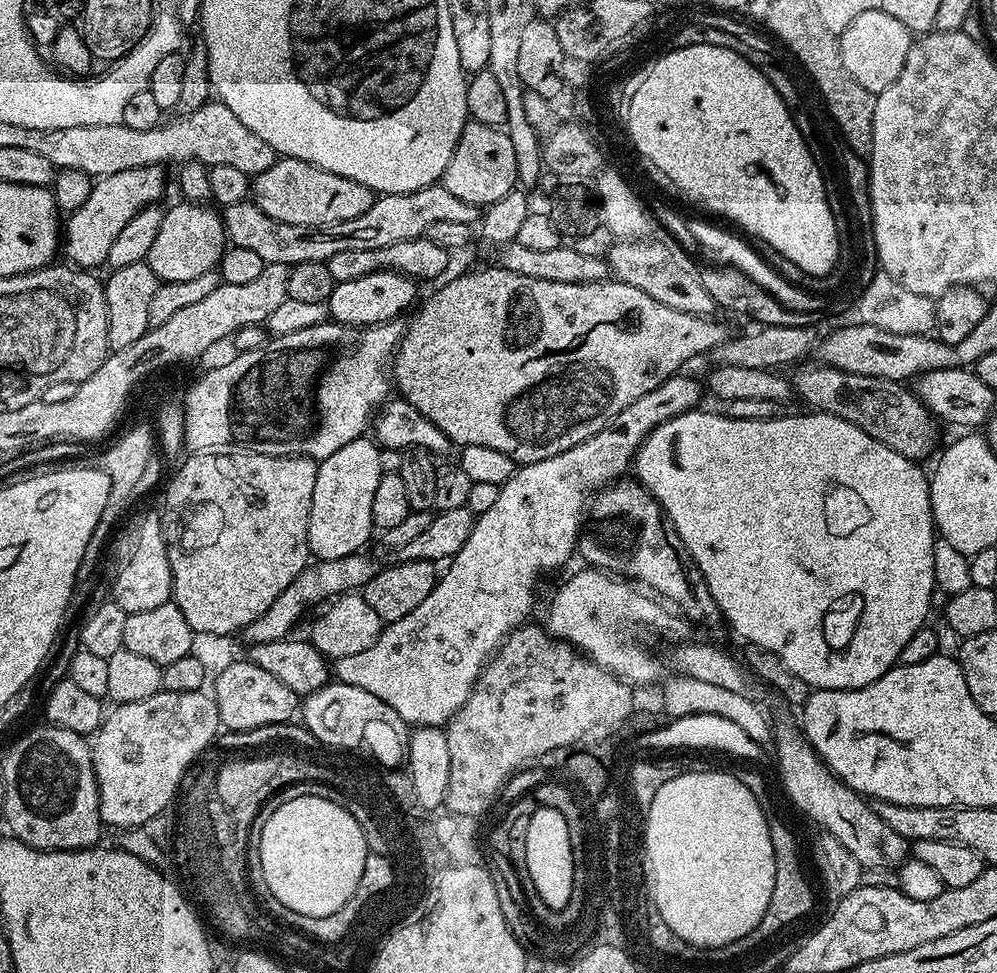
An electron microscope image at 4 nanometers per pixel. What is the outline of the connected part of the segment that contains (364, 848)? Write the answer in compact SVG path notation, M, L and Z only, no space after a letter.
M314 795L303 796L302 798L294 798L290 802L286 802L286 806L274 810L274 815L266 822L266 826L262 830L262 838L258 845L258 856L260 852L260 868L259 875L263 876L266 886L270 890L270 894L278 898L278 902L282 906L288 907L292 911L296 911L302 915L312 915L314 918L322 918L324 915L334 914L336 910L345 904L354 894L355 887L358 886L359 878L362 876L362 870L366 863L366 858L370 854L370 846L366 842L363 830L359 826L359 822L355 820L342 806L335 805L334 802L328 801L326 798L316 797Z

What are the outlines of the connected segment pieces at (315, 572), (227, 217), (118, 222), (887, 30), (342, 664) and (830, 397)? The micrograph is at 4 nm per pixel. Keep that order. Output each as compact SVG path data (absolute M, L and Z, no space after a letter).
M357 554L346 558L316 560L309 563L304 572L298 574L298 578L294 578L294 582L290 582L290 586L286 586L286 590L282 590L282 594L278 594L278 598L274 598L274 606L270 606L270 610L266 610L266 614L262 614L262 618L250 622L250 626L244 628L242 639L245 640L245 645L278 642L291 637L293 635L292 627L303 618L307 608L312 608L315 604L320 603L323 605L335 597L352 594L363 589L364 585L368 584L370 578L375 576L378 571L377 565L372 565L371 558L364 555Z
M437 182L406 194L381 195L374 202L374 206L366 210L366 214L329 228L290 226L290 222L278 222L262 214L262 210L251 199L238 202L234 206L226 206L222 209L222 215L224 234L231 247L254 250L254 254L258 254L258 258L262 258L265 264L291 266L311 260L327 262L334 254L342 254L342 250L370 250L385 248L398 242L419 240L430 226L434 226L434 222L475 225L481 219L482 212L477 205L462 202L462 198L450 194L450 190L446 190L443 183Z
M155 164L99 177L92 185L86 204L71 213L63 225L63 255L65 252L80 270L96 270L99 264L103 265L110 254L110 246L114 246L114 238L122 234L122 226L126 226L134 214L153 207L159 201L156 199L164 192L164 172L161 165Z
M866 10L866 14L858 14L858 18L854 18L854 22L850 22L850 26L846 26L846 30L839 33L838 39L842 62L846 65L846 70L850 70L850 78L854 78L858 86L866 86L866 90L878 94L886 90L886 86L894 83L898 74L902 74L902 66L906 66L906 58L914 43L914 33L906 26L902 26L898 18L890 18L890 14L882 14L882 10Z
M677 374L669 378L666 382L662 382L654 390L650 390L650 394L642 394L642 398L638 398L638 402L630 402L630 406L626 406L618 414L614 414L614 418L610 418L610 422L606 422L606 426L602 426L602 430L598 430L598 434L594 434L590 438L583 440L578 446L574 446L570 450L566 450L557 456L551 456L545 460L539 460L533 464L521 464L515 469L511 477L500 485L500 493L494 502L491 510L479 513L473 519L472 529L470 530L470 538L466 538L466 546L462 546L462 550L458 550L458 554L447 561L445 572L439 573L436 584L430 591L424 593L422 602L418 606L414 606L414 610L410 610L410 614L406 614L402 618L385 623L380 630L379 638L374 642L374 646L369 646L367 650L362 650L362 654L349 654L347 658L338 658L334 662L334 676L339 683L349 684L350 686L358 686L358 690L366 690L366 694L374 694L374 698L378 698L382 702L386 702L386 706L390 706L390 710L394 710L404 719L405 724L409 726L423 726L425 728L438 728L447 725L452 719L454 713L459 710L463 704L472 699L473 691L476 687L476 681L480 678L480 673L484 671L484 665L492 659L494 653L503 644L506 637L512 635L515 628L520 627L529 619L528 616L532 612L532 607L536 604L536 587L540 584L540 579L547 572L552 572L555 568L560 568L567 562L578 548L578 541L582 535L580 523L584 520L584 499L591 492L596 492L599 488L607 489L613 482L619 481L624 471L629 471L630 465L635 459L636 452L642 446L644 439L658 427L662 422L666 422L670 418L674 418L683 412L693 411L697 407L696 404L700 400L700 388L702 392L702 384L695 380L692 376L684 376L685 374Z
M800 362L791 369L790 383L797 397L801 396L812 410L819 410L858 426L870 438L890 446L907 460L924 462L924 459L935 453L937 421L923 402L916 397L915 391L908 392L898 380L872 380L869 382L862 374L850 374L846 370L831 368L828 364Z

